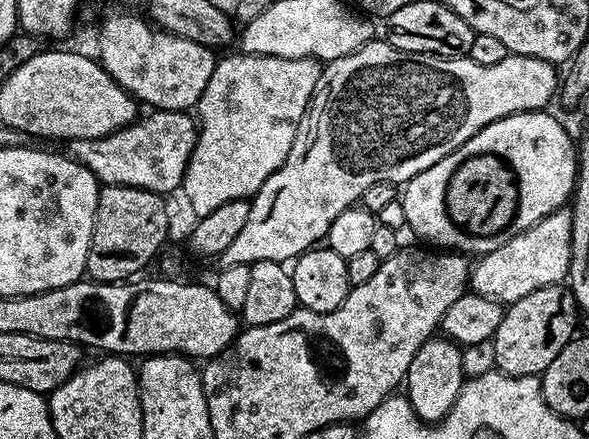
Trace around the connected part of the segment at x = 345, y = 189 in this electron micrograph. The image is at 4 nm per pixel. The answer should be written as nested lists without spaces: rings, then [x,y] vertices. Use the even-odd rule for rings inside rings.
[[[373,40],[367,42],[362,48],[342,56],[338,60],[327,63],[320,71],[320,79],[312,93],[312,99],[308,105],[308,110],[304,114],[304,119],[300,121],[298,136],[294,136],[294,148],[290,148],[290,156],[286,156],[280,169],[276,170],[262,184],[262,188],[251,199],[252,207],[250,216],[246,216],[246,228],[238,232],[238,236],[230,243],[230,248],[219,255],[218,262],[221,267],[226,266],[251,266],[253,262],[270,260],[271,262],[287,263],[289,260],[295,260],[317,244],[323,243],[330,232],[330,224],[342,212],[346,212],[348,207],[359,203],[362,192],[370,188],[370,184],[379,182],[395,182],[397,184],[406,184],[418,172],[426,172],[430,164],[438,164],[442,156],[450,156],[470,136],[474,136],[482,128],[502,120],[506,116],[521,114],[527,110],[544,110],[547,102],[557,97],[558,94],[558,70],[555,65],[546,60],[538,60],[534,56],[522,56],[521,54],[509,54],[506,60],[500,61],[499,64],[474,64],[472,58],[439,58],[433,54],[411,54],[405,50],[394,48],[386,40]]]

